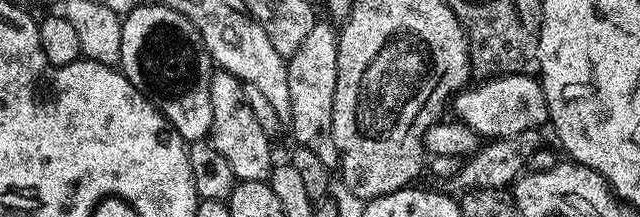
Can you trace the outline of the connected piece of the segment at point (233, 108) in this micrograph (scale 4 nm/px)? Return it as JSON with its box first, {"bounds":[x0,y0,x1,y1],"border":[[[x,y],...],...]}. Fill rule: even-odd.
{"bounds":[209,70,273,181],"border":[[[222,70],[212,71],[209,98],[213,102],[213,122],[209,139],[212,146],[225,154],[225,162],[233,166],[236,181],[267,180],[273,167],[273,140],[265,134],[265,130],[261,130],[261,122],[257,122],[247,101],[247,90],[243,81]]]}

